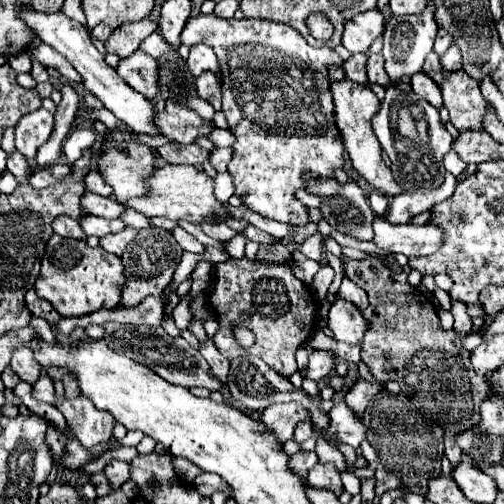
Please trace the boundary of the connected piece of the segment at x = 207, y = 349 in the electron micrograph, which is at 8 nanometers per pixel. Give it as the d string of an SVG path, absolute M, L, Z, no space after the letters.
M206 339L206 341L200 341L200 353L202 357L210 363L214 375L220 377L220 381L226 383L226 377L228 377L228 367L230 367L230 361L214 347L214 341L212 339Z

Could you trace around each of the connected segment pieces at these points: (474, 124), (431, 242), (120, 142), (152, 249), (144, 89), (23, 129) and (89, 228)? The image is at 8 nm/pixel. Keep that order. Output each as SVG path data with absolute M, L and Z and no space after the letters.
M432 51L426 57L424 73L434 79L442 91L444 107L450 113L452 125L462 129L482 129L482 117L486 115L486 99L480 93L480 87L464 71L444 71L440 67L438 55Z
M374 219L374 243L406 257L432 255L444 245L444 231L432 223L426 225L390 225L386 219Z
M112 131L110 137L104 141L104 153L98 157L98 171L102 171L106 183L112 185L114 197L120 203L130 197L140 197L146 191L146 179L156 169L154 153L156 153L154 149L134 143L128 133L120 133L120 131Z
M140 229L136 237L130 241L130 247L126 247L126 255L122 255L122 265L126 271L126 289L122 289L122 301L120 307L130 309L140 305L146 295L160 297L164 287L172 281L172 275L176 271L176 263L166 261L166 233L164 239L152 239L150 235L158 235L158 229Z
M134 51L134 55L120 59L116 65L116 73L138 93L146 99L154 101L160 93L158 89L158 63L154 57L146 55L144 51Z
M40 107L24 115L16 125L16 149L26 157L34 159L40 145L44 145L54 129L54 115Z
M82 215L80 227L82 227L82 231L86 231L86 235L104 237L108 233L116 233L116 231L124 229L124 223L120 219L102 219L102 217L94 217L94 215Z

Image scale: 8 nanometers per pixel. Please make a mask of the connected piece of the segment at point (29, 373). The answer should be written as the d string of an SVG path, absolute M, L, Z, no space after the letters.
M26 347L14 351L10 367L14 369L14 373L16 373L22 381L26 381L26 383L30 383L30 385L34 385L34 383L40 379L40 375L42 375L40 365L34 361L34 353L32 353L30 349L26 349Z

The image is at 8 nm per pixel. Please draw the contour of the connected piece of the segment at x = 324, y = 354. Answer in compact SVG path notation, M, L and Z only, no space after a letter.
M314 351L310 355L310 361L308 361L306 369L304 369L304 377L314 379L314 381L322 381L330 373L334 363L336 363L334 353L330 353L330 351Z

